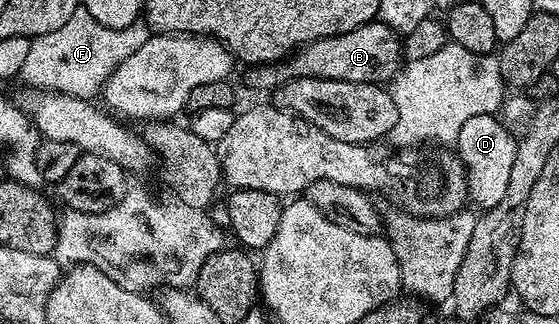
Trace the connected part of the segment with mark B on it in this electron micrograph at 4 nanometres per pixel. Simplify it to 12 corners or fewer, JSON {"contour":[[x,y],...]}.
{"contour":[[376,20],[246,72],[274,92],[294,78],[387,84],[400,35]]}

